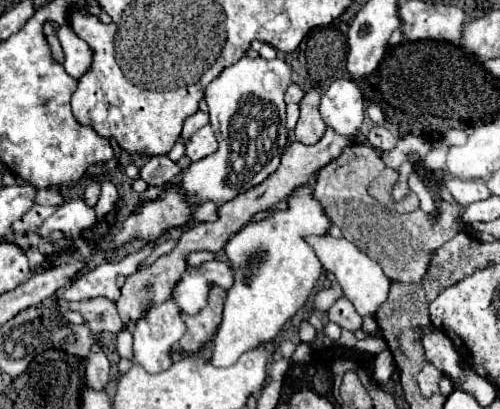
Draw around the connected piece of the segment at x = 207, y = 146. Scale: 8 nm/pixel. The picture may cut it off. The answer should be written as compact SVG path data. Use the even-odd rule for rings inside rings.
M204 125L186 143L186 155L190 157L190 161L200 161L200 159L212 155L216 151L216 147L218 147L218 143L216 143L212 127Z

